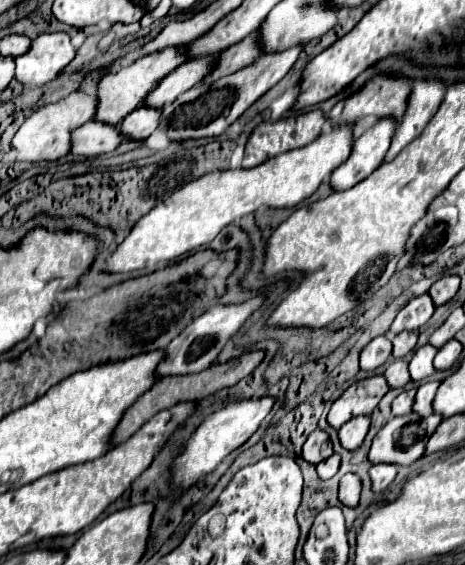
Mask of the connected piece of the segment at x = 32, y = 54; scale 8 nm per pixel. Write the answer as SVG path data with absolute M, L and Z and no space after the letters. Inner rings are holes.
M42 33L32 41L26 55L16 59L16 79L22 85L46 85L74 59L76 49L68 33Z

